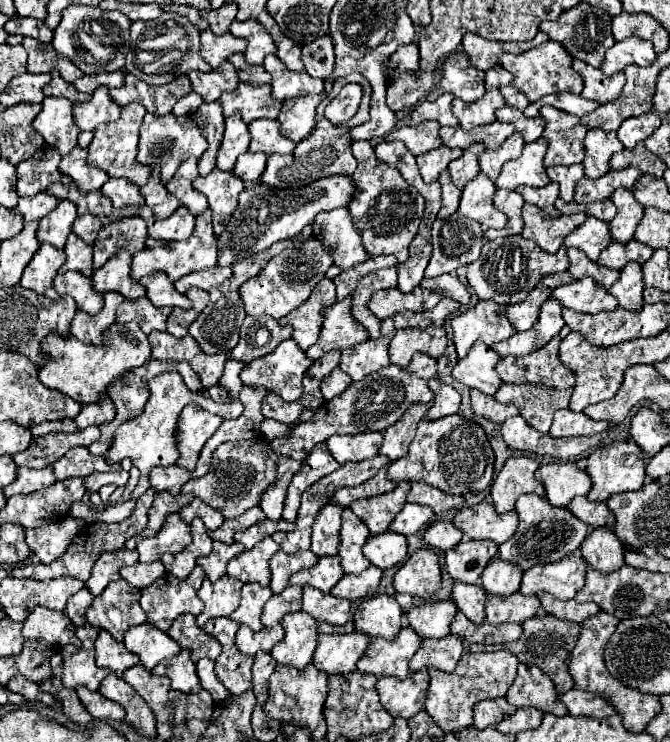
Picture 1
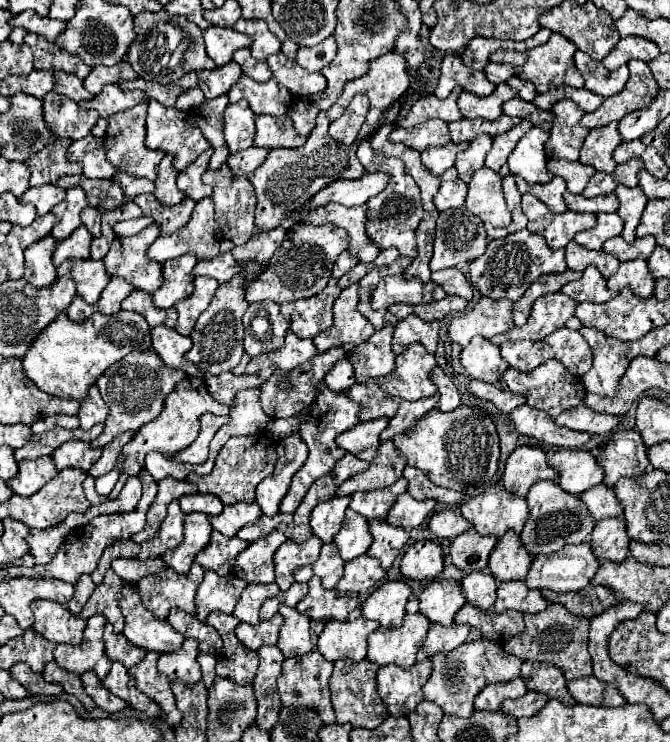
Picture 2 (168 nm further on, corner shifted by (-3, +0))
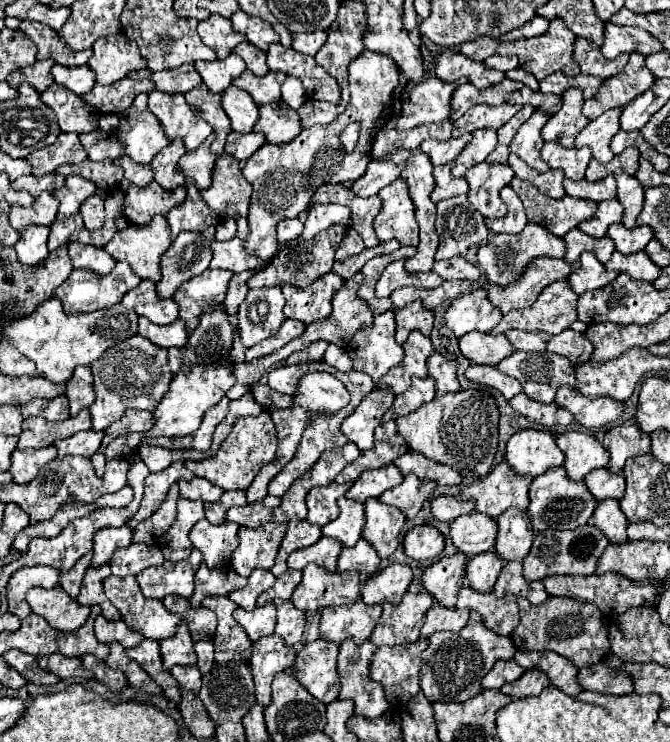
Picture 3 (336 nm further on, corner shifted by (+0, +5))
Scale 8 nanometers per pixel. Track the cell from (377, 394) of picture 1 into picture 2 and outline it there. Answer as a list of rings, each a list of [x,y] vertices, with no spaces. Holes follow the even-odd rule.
[[[411,344],[405,352],[401,352],[401,356],[397,356],[397,364],[395,370],[389,376],[383,378],[375,378],[363,384],[353,384],[347,390],[349,400],[359,404],[359,424],[361,422],[369,422],[375,418],[393,418],[401,406],[401,402],[405,400],[421,400],[421,398],[429,398],[437,392],[437,386],[429,380],[429,372],[437,366],[435,356],[425,352],[425,348],[421,348],[421,344]]]

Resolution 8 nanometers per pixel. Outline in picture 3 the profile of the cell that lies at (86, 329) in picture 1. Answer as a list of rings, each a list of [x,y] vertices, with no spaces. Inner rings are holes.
[[[116,263],[116,267],[108,275],[98,275],[92,269],[74,269],[70,277],[54,291],[54,295],[64,303],[66,313],[92,313],[114,303],[120,303],[124,293],[132,287],[138,287],[140,281],[142,279],[126,263]]]

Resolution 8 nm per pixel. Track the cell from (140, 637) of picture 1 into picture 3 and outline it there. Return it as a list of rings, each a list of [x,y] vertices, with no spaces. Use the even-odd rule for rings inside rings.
[[[110,575],[104,583],[104,591],[106,591],[106,597],[112,601],[112,605],[118,607],[118,611],[120,611],[122,619],[126,621],[126,625],[134,631],[140,631],[146,639],[154,639],[154,641],[168,639],[170,633],[174,633],[174,627],[180,621],[180,615],[170,613],[164,607],[162,601],[146,599],[140,591],[140,585],[138,585],[136,577],[114,577],[114,575]]]

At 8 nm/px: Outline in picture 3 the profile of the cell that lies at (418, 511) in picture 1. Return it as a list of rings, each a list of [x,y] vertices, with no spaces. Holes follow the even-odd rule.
[[[408,473],[404,475],[404,481],[398,487],[384,491],[378,497],[378,501],[384,505],[398,507],[406,517],[412,519],[422,509],[424,501],[432,495],[434,489],[436,489],[434,481],[422,481],[414,473]]]

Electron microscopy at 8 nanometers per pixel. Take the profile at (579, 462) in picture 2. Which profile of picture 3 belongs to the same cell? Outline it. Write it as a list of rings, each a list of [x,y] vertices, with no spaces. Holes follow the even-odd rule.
[[[566,431],[558,435],[556,443],[566,455],[564,469],[574,481],[582,481],[592,469],[608,465],[608,451],[594,435],[582,431]]]

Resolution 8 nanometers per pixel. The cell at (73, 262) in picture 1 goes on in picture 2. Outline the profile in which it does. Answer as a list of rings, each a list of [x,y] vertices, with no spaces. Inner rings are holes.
[[[83,226],[77,228],[67,240],[57,242],[57,248],[53,252],[53,264],[61,266],[65,260],[87,260],[91,240],[93,236],[89,236],[89,232]]]

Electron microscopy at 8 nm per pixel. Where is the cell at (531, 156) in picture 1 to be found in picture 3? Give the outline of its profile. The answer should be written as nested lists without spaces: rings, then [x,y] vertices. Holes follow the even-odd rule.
[[[534,111],[532,117],[518,129],[510,151],[516,153],[520,159],[524,159],[530,167],[534,167],[536,171],[548,171],[548,163],[540,159],[540,149],[544,145],[542,137],[540,137],[540,129],[546,125],[548,115],[544,111]]]

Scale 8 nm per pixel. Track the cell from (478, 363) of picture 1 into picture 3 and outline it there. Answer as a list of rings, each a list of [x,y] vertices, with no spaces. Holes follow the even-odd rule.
[[[470,331],[460,337],[460,351],[476,365],[498,365],[504,357],[514,353],[506,335],[478,331]]]

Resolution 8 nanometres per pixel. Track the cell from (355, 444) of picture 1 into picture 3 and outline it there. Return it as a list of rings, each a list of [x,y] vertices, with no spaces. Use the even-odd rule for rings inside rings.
[[[374,387],[362,403],[356,407],[352,415],[348,415],[342,423],[342,433],[348,441],[356,443],[360,451],[374,447],[374,429],[380,425],[382,415],[394,401],[394,393],[390,387]]]

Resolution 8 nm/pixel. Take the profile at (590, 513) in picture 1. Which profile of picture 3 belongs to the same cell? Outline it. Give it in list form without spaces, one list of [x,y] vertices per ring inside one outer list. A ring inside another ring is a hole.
[[[594,469],[584,477],[590,493],[598,499],[622,499],[624,495],[624,477],[620,473],[612,473],[610,469]]]

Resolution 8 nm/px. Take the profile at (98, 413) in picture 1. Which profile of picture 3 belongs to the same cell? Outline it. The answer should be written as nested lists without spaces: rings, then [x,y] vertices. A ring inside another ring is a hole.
[[[76,367],[72,377],[66,383],[66,393],[68,403],[70,403],[70,415],[78,415],[80,409],[90,407],[94,403],[94,389],[92,389],[92,375],[90,367]]]

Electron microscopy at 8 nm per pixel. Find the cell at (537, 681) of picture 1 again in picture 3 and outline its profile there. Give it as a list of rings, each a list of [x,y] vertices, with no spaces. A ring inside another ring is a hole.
[[[554,651],[516,653],[514,661],[518,665],[522,665],[524,669],[532,669],[532,667],[542,669],[550,677],[552,685],[556,685],[558,689],[562,689],[570,697],[584,691],[582,685],[578,683],[578,677],[576,677],[578,667],[570,659],[566,659],[566,657],[562,657],[562,655],[554,653]]]

